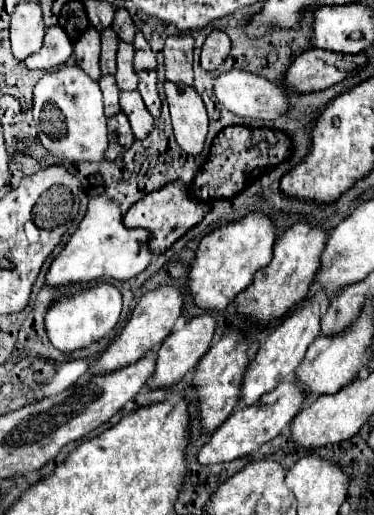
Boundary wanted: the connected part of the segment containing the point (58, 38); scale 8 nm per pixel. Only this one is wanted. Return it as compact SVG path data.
M53 25L53 27L47 27L45 31L45 41L43 41L43 47L29 55L25 59L25 65L29 69L53 69L53 67L59 67L63 65L73 53L73 45L69 41L69 37L65 35L65 31L59 27L59 25Z

